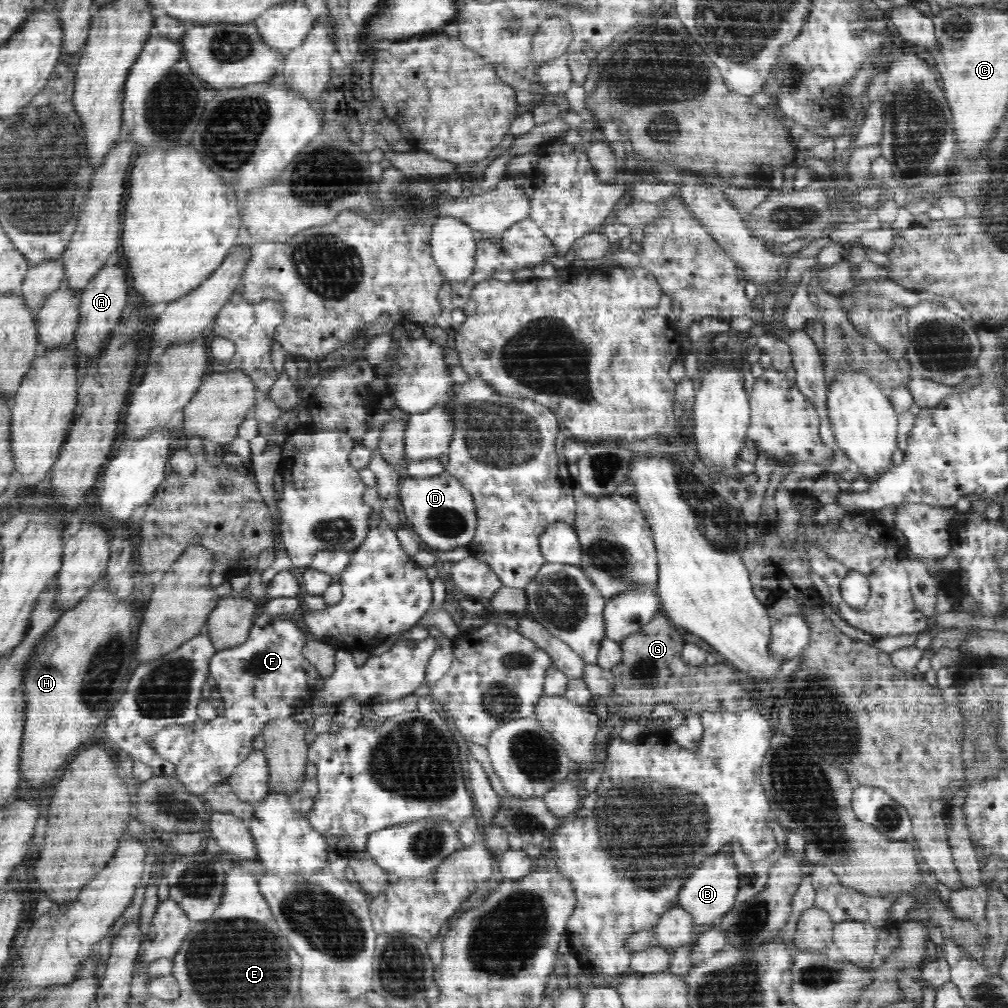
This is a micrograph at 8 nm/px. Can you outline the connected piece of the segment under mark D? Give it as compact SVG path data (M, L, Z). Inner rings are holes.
M447 470L438 476L431 477L404 476L403 482L400 484L399 495L402 510L408 518L408 522L412 524L414 532L420 535L424 544L429 546L433 552L448 552L458 548L458 546L466 546L472 542L477 530L476 503L474 503L472 493L466 489L461 480L454 478Z

